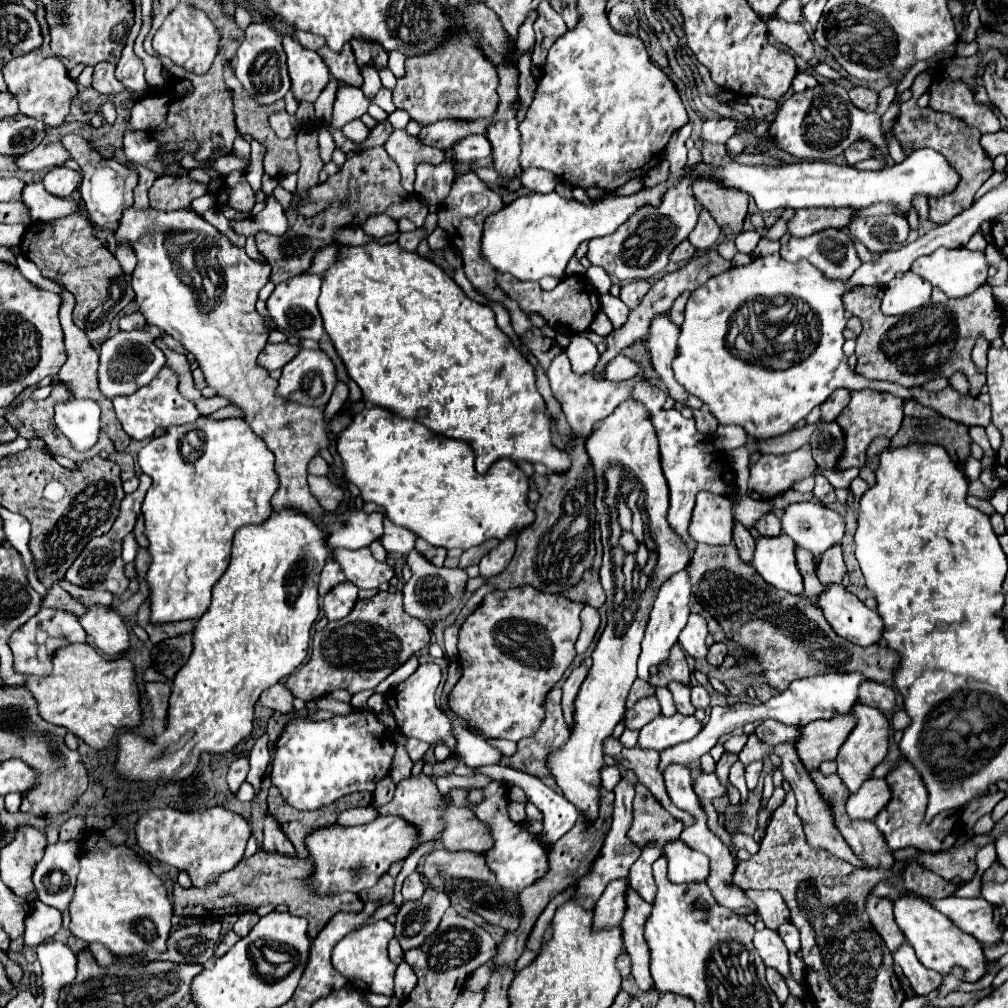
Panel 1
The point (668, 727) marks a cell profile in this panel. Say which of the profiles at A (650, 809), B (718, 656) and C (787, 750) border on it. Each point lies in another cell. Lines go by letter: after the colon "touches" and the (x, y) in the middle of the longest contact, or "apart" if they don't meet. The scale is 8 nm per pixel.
A: apart
B: apart
C: apart

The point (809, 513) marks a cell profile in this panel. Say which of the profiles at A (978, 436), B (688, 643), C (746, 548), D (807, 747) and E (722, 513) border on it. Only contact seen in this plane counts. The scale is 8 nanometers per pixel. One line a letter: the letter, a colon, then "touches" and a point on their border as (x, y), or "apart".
A: apart
B: apart
C: apart
D: apart
E: apart

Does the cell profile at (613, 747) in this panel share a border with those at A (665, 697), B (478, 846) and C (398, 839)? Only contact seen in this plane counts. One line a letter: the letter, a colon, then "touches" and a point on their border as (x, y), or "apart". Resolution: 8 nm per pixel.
A: apart
B: apart
C: apart

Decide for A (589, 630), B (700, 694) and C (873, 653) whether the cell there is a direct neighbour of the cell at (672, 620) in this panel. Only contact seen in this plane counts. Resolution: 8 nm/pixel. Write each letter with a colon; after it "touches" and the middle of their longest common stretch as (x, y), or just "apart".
A: apart
B: apart
C: touches (689, 579)

